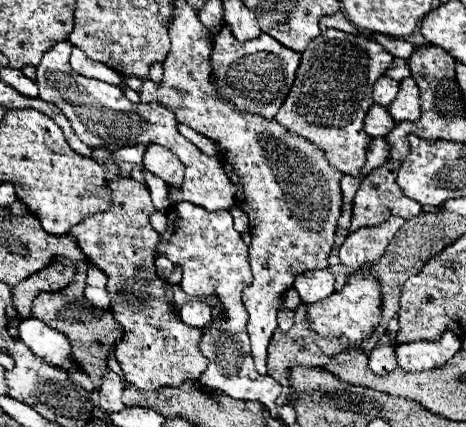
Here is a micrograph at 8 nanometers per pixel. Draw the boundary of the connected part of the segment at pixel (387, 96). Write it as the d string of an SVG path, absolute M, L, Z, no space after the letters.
M382 75L374 85L374 93L372 93L374 95L374 103L378 103L382 107L388 107L396 97L398 87L400 87L400 83L396 83L394 79Z

